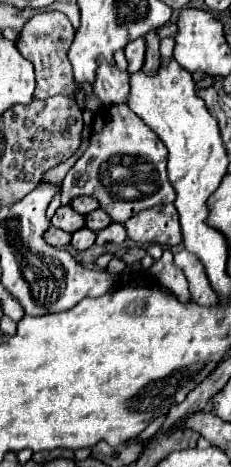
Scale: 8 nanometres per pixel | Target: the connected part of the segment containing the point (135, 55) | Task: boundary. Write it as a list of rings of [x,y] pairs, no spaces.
[[[138,37],[136,41],[130,41],[124,51],[126,51],[126,59],[128,59],[128,73],[140,71],[140,67],[144,65],[144,53],[146,53],[144,37]]]

